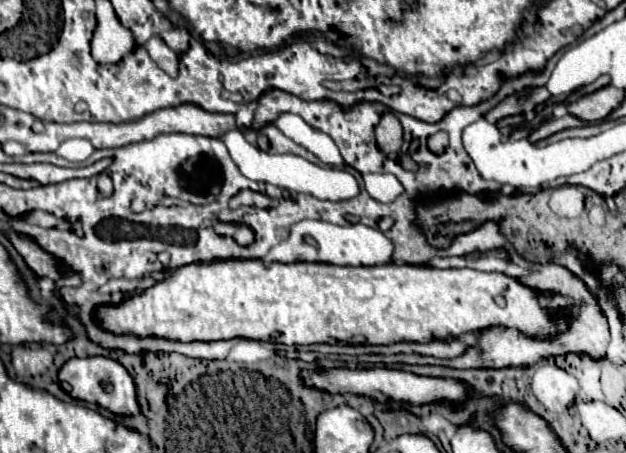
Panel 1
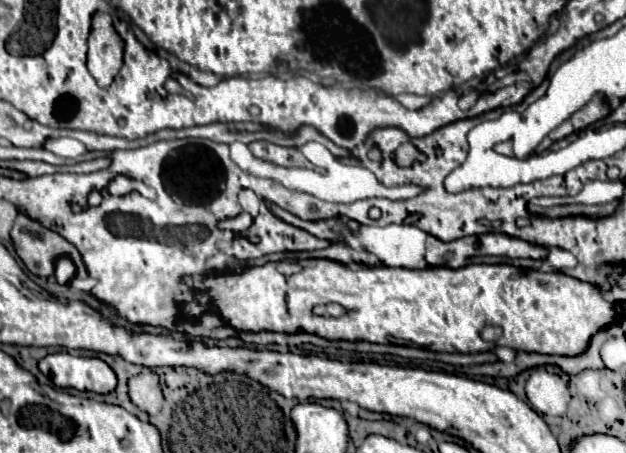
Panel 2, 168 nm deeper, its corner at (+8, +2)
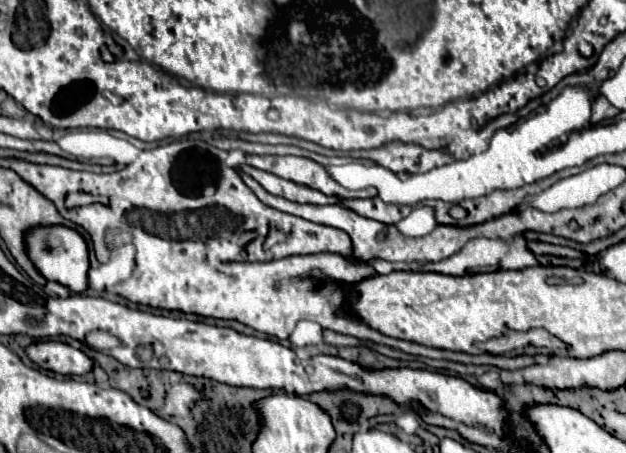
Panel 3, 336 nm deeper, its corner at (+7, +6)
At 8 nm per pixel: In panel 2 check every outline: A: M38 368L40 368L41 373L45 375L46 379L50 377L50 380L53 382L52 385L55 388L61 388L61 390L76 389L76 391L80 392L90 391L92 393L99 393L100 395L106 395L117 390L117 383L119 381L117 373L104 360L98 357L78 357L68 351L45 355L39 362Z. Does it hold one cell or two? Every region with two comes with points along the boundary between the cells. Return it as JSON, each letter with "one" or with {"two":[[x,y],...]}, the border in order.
{"A":"one"}

